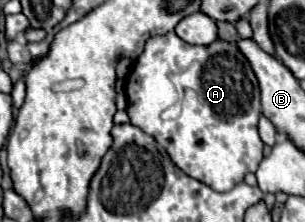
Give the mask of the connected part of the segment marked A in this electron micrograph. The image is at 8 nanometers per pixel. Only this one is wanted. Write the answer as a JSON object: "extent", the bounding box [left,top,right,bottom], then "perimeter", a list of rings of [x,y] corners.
{"extent":[125,31,263,191],"perimeter":[[[173,31],[153,37],[147,41],[143,55],[135,61],[129,77],[125,79],[125,91],[131,123],[155,137],[179,169],[215,191],[229,191],[233,185],[243,181],[245,173],[255,173],[259,161],[263,159],[263,141],[257,133],[257,121],[261,115],[259,85],[247,59],[239,53],[235,43],[215,41],[205,47],[195,47],[179,39]]]}

